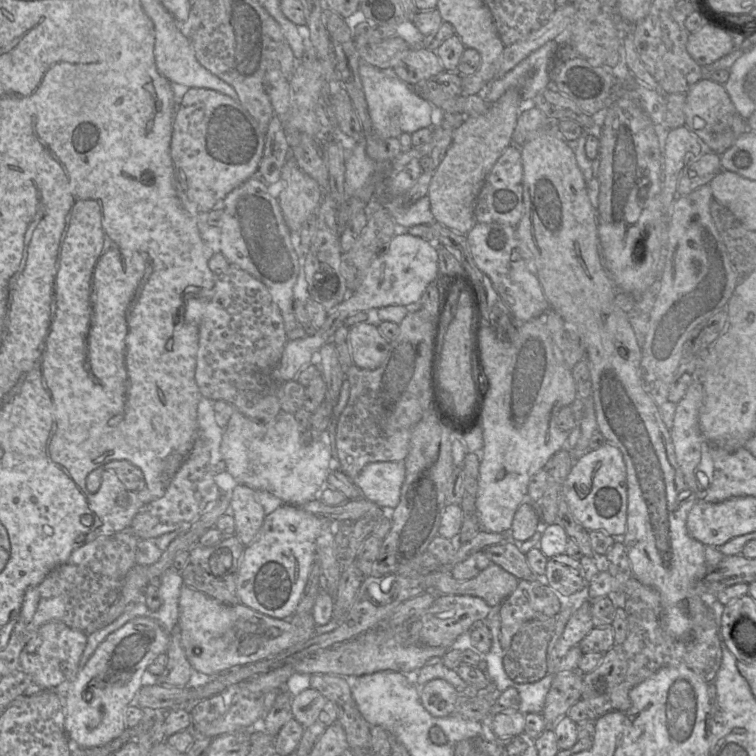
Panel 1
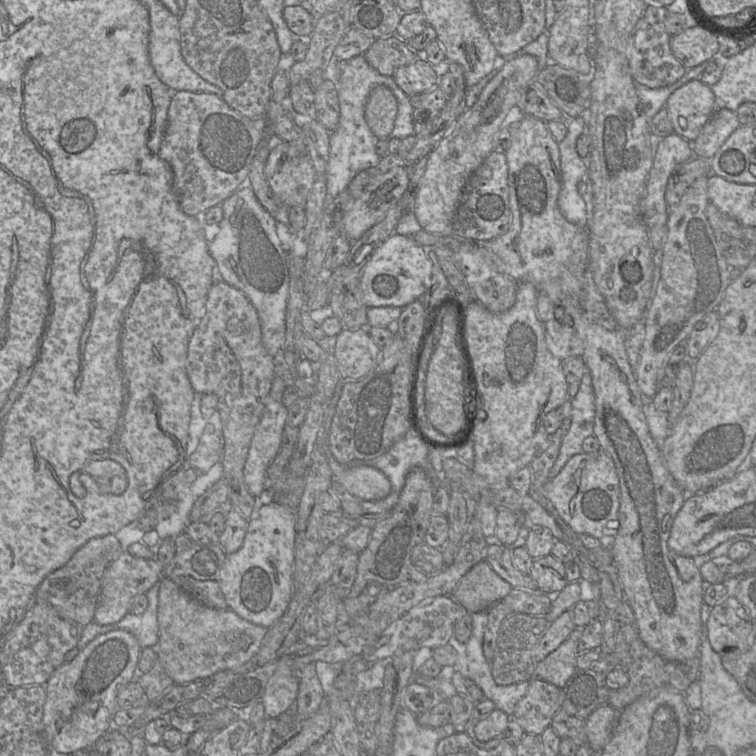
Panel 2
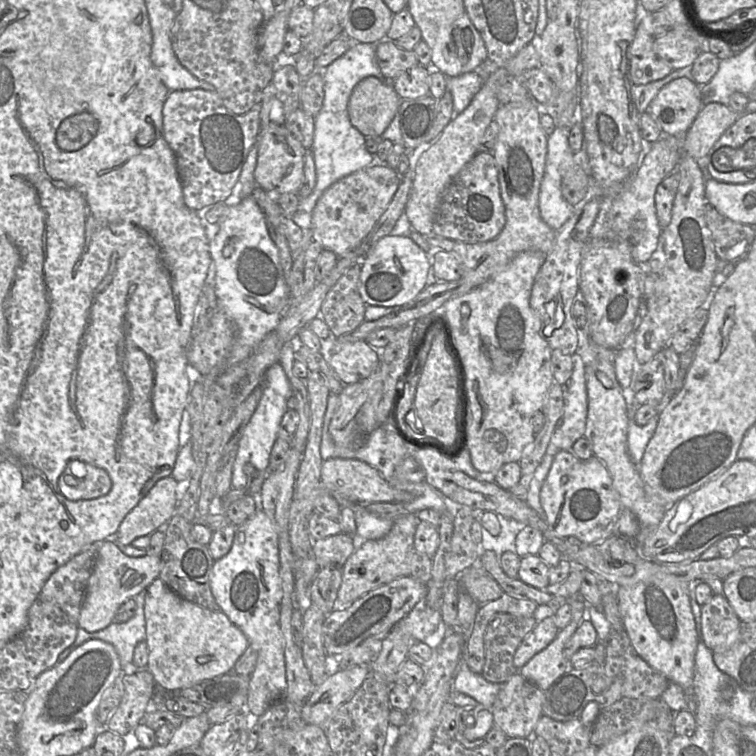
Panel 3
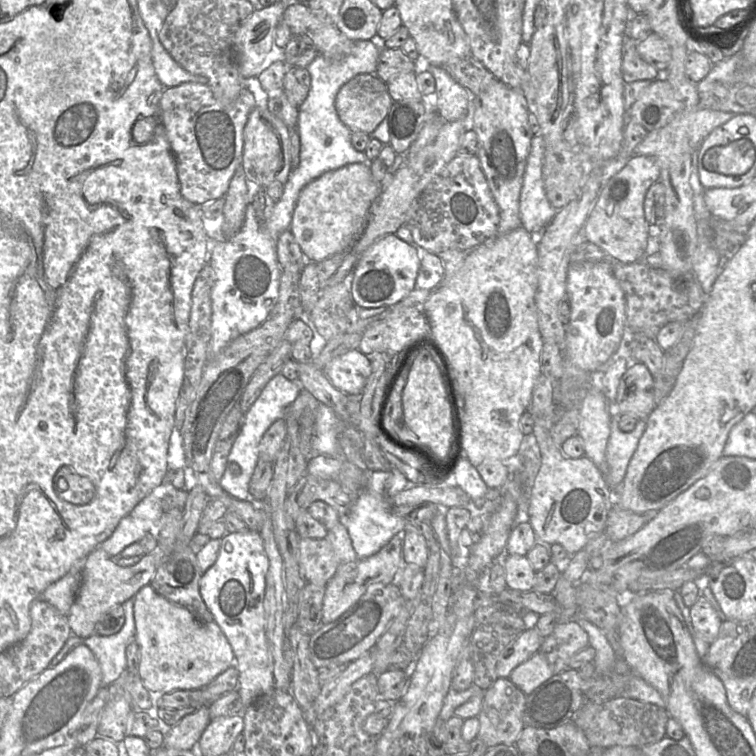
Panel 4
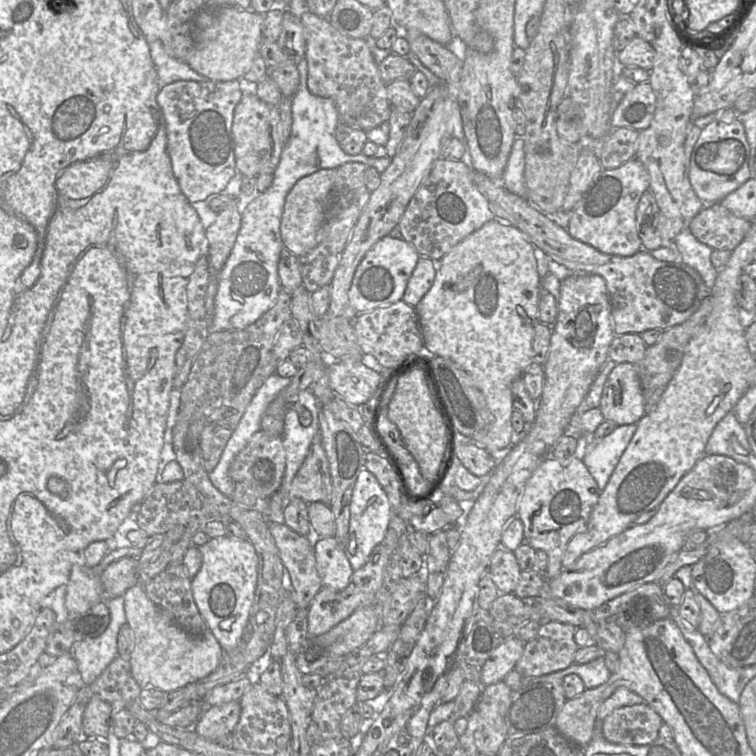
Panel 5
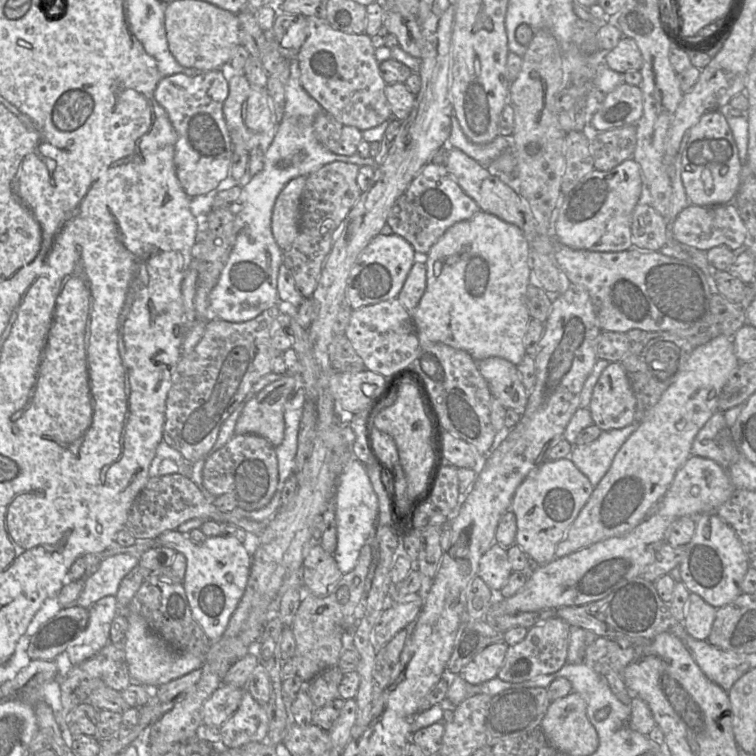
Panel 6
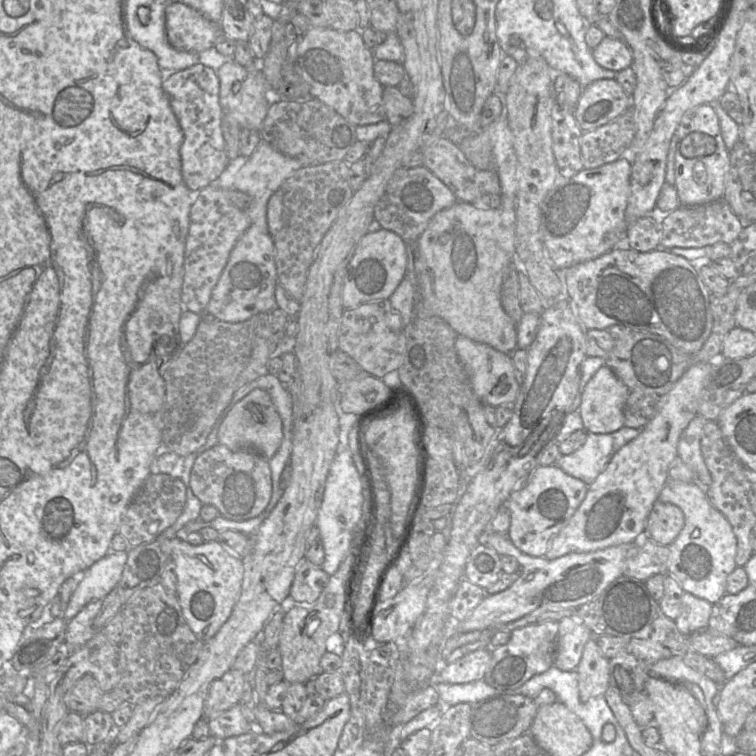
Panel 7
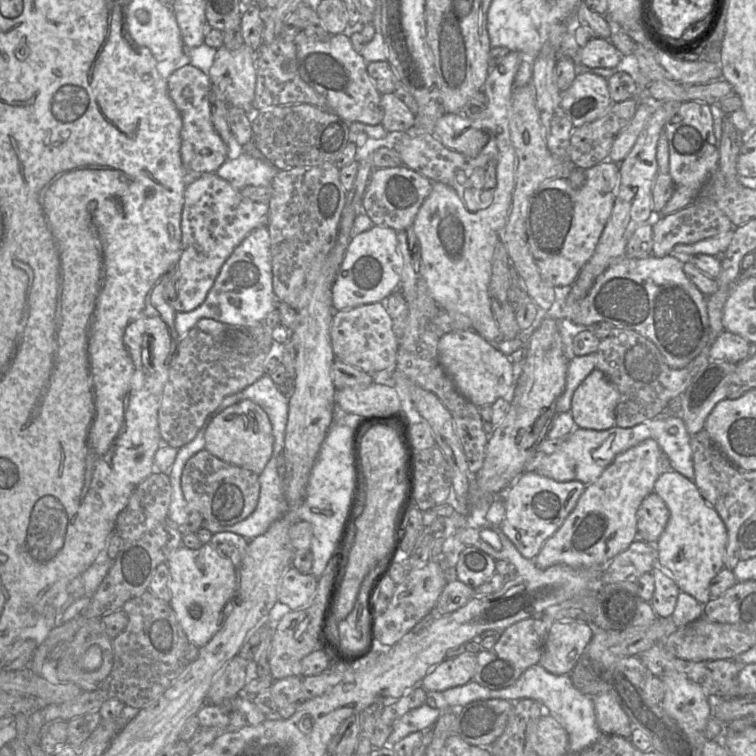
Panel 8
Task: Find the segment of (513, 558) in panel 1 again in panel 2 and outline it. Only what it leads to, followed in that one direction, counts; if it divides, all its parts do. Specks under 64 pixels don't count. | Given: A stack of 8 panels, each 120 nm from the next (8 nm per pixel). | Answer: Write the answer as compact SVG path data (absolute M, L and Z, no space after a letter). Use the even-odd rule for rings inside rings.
M487 545L485 561L512 588L539 589L535 580L520 572L512 563L511 549L504 545Z

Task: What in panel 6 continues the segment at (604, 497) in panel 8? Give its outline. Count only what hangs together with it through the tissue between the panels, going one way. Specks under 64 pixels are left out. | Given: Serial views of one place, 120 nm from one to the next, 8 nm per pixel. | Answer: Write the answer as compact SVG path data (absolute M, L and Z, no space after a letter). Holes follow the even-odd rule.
M719 335L691 352L681 372L615 455L610 469L594 487L590 498L557 545L555 558L622 536L647 518L649 508L662 499L676 472L691 456L697 433L718 411L719 393L738 364L732 337Z

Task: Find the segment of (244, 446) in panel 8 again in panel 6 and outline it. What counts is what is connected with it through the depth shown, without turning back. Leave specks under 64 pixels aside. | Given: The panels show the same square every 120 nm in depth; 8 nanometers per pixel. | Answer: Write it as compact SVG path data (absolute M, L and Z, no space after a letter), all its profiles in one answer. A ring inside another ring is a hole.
M300 374L283 375L264 387L244 406L235 425L235 435L260 435L278 447L285 435L285 403L299 388L303 388Z

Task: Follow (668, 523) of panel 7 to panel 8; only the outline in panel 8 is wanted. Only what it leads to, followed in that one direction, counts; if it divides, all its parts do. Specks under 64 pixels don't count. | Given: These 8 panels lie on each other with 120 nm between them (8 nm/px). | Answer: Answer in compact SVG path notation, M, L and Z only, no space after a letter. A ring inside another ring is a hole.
M654 492L641 502L637 513L637 539L655 544L669 520L669 510L664 501Z

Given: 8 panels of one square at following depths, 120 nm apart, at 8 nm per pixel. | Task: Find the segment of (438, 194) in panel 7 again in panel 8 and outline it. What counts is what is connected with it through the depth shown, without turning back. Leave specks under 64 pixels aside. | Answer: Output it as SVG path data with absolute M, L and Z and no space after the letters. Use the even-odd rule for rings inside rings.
M406 167L376 168L372 171L362 199L362 211L378 226L387 226L395 231L406 230L411 227L416 214L424 200L432 190L432 181L418 172Z

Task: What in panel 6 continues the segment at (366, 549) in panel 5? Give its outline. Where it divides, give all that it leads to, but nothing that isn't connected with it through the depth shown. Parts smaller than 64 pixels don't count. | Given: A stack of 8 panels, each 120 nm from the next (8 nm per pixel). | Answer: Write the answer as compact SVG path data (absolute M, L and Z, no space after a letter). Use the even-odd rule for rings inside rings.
M353 456L338 478L335 491L335 519L337 547L333 557L342 574L349 573L357 564L362 547L374 537L378 517L378 498L366 469Z

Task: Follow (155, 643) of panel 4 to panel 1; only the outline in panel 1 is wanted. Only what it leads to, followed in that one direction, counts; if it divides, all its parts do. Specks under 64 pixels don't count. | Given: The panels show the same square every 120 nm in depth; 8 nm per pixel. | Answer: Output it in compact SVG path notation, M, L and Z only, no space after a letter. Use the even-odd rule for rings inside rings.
M185 584L180 590L178 626L186 658L197 676L214 676L232 667L276 656L311 638L289 620L272 618L241 603L224 604Z

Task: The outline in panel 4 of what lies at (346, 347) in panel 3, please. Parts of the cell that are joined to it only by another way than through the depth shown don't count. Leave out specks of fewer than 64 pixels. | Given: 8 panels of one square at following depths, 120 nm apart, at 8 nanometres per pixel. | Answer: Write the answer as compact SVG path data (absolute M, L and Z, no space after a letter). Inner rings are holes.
M353 349L328 363L324 372L331 383L347 395L360 395L372 373L371 362L360 349Z

